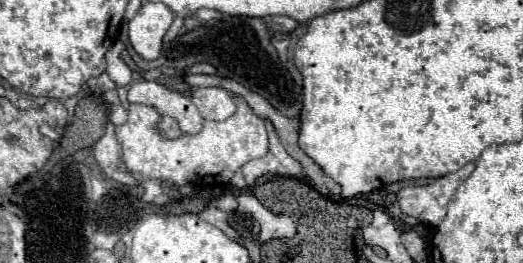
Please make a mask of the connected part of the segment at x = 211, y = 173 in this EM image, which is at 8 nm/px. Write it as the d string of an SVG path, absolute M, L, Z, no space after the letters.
M238 101L238 111L234 117L226 121L206 121L204 131L200 135L182 135L176 141L162 139L154 129L160 113L148 105L130 105L128 121L116 127L118 143L122 145L122 159L128 171L142 173L146 179L168 179L174 185L196 183L196 185L212 185L214 179L222 177L222 185L234 177L234 173L248 161L266 155L268 151L268 135L264 129L264 121L254 115L254 111L242 101Z

